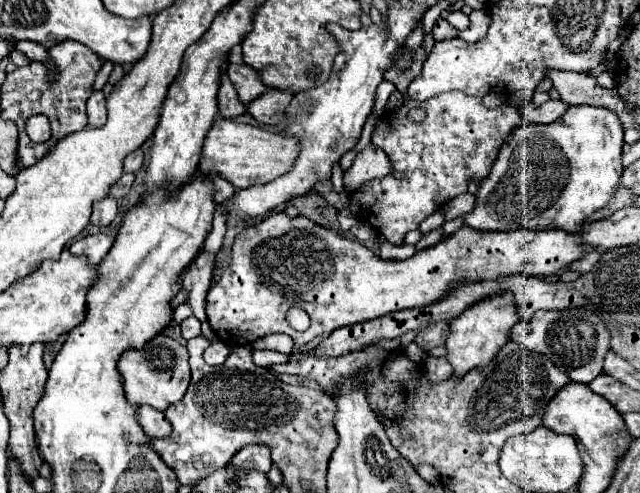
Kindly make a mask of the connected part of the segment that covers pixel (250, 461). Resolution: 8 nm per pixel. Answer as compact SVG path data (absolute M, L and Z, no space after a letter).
M248 445L246 449L238 451L238 455L234 455L230 465L234 469L234 475L240 473L240 471L248 471L248 469L256 469L256 471L268 473L270 467L272 467L272 459L270 459L270 451L266 447Z

